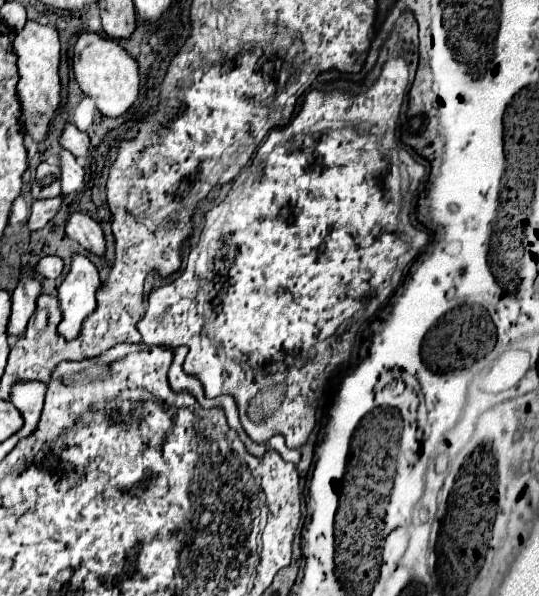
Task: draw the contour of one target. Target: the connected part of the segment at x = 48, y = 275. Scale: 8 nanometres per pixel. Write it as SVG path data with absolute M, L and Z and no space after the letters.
M49 255L49 257L43 257L37 265L35 265L35 271L45 277L45 279L57 279L63 271L63 261L55 255Z

